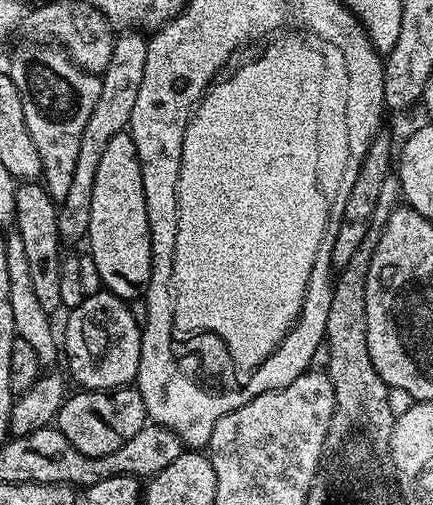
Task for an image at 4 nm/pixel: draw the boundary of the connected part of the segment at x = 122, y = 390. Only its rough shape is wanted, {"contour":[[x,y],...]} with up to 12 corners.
{"contour":[[136,386],[81,389],[55,426],[87,457],[127,445],[147,422]]}

